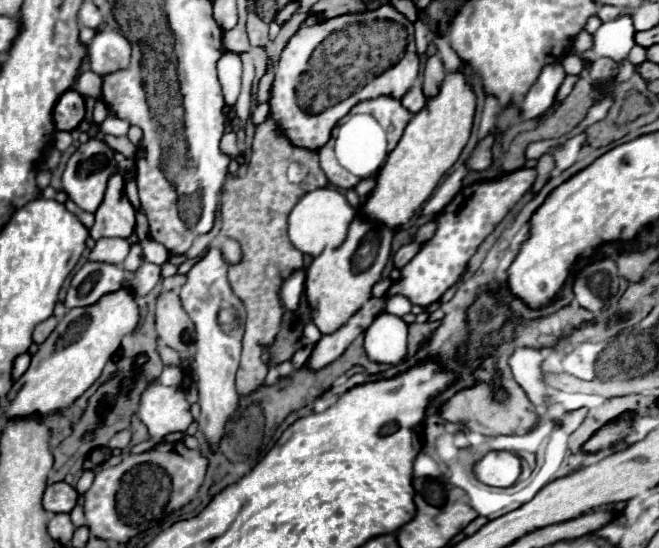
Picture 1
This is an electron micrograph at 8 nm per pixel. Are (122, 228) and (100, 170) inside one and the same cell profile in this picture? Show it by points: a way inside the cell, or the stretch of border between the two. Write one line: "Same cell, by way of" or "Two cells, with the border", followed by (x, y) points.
Two cells, with the border (95, 214), (96, 210), (100, 207), (100, 204), (102, 203), (110, 176), (112, 176), (112, 174), (115, 174), (119, 170)

